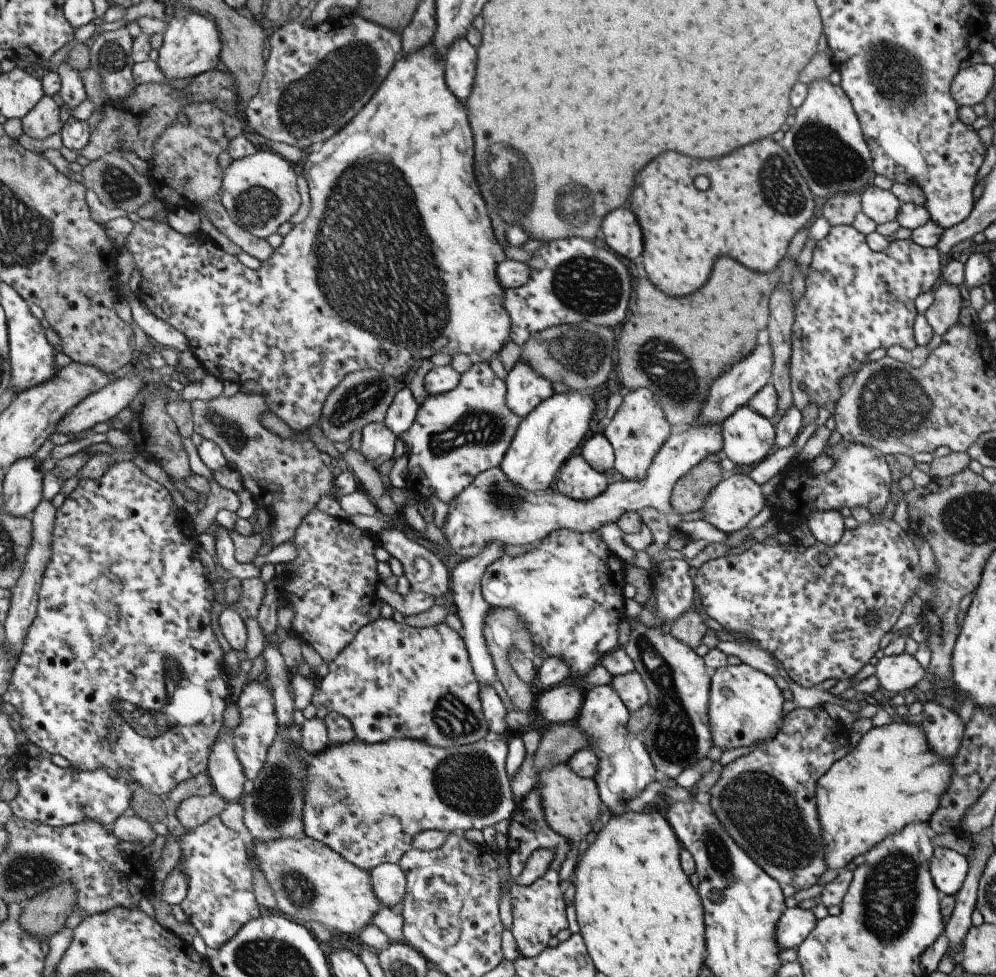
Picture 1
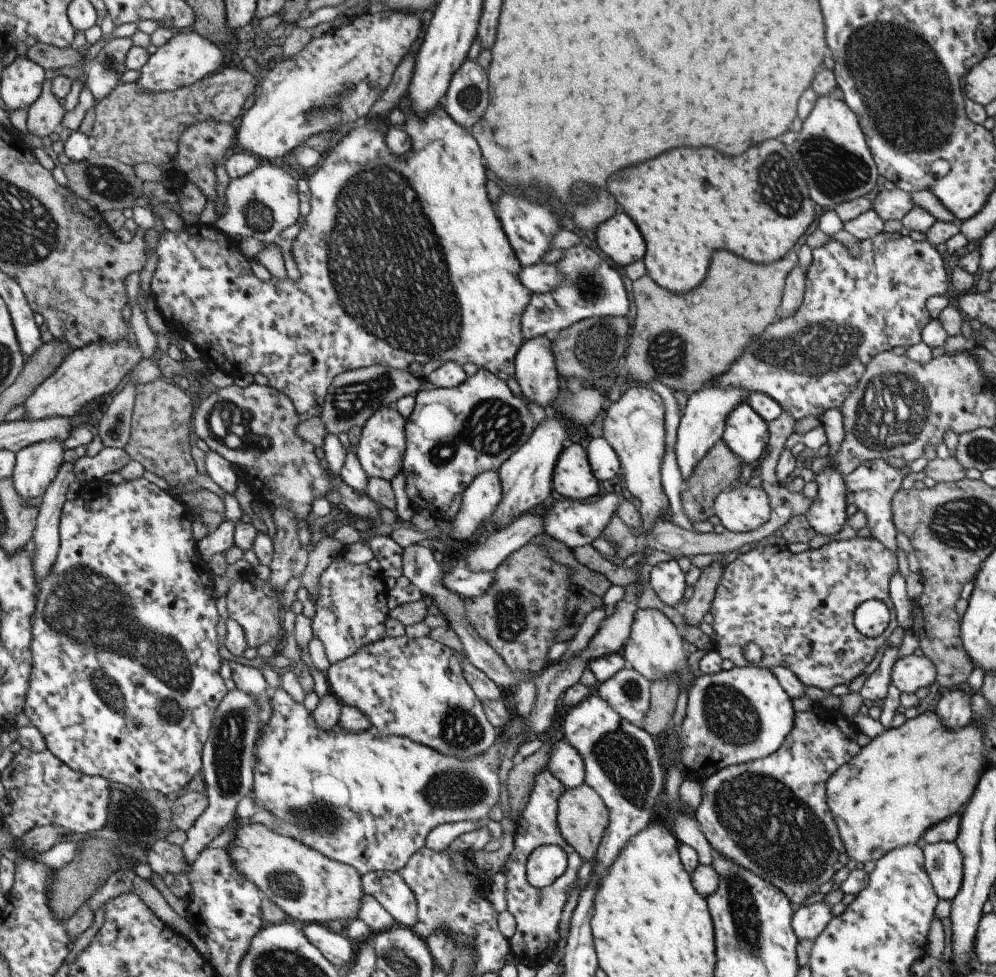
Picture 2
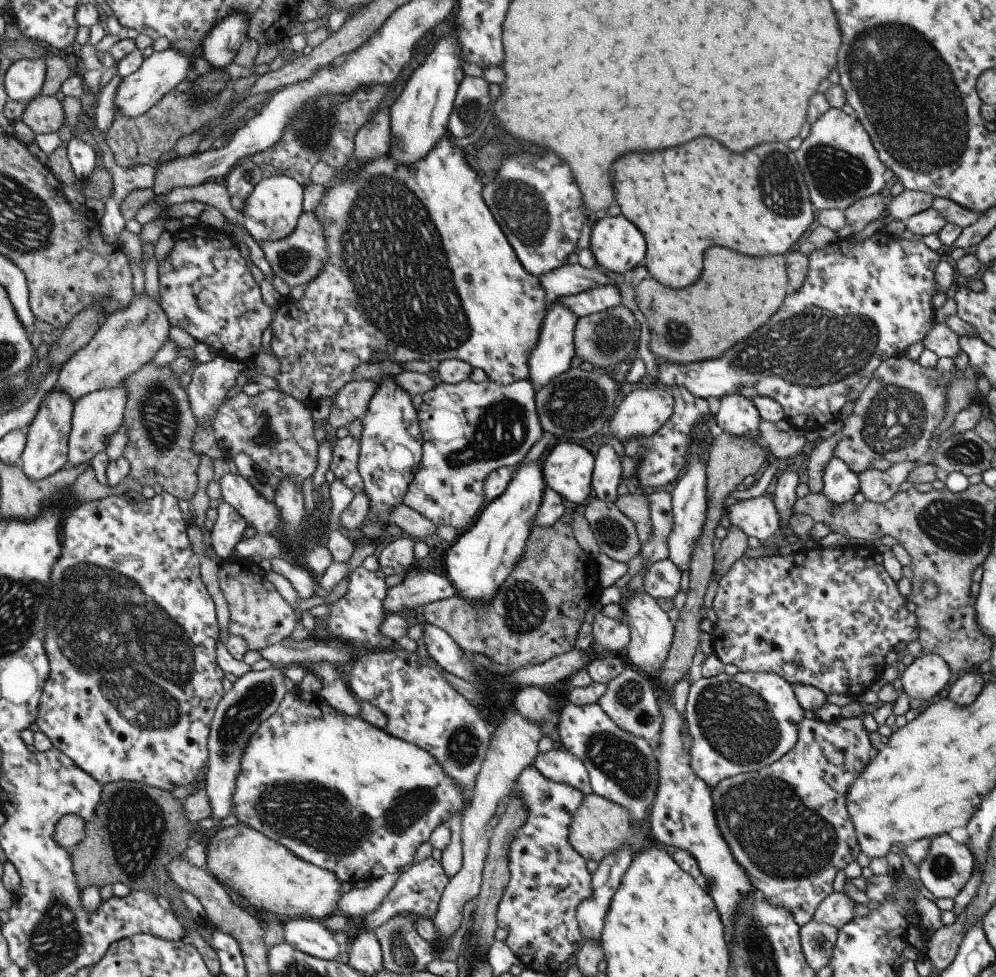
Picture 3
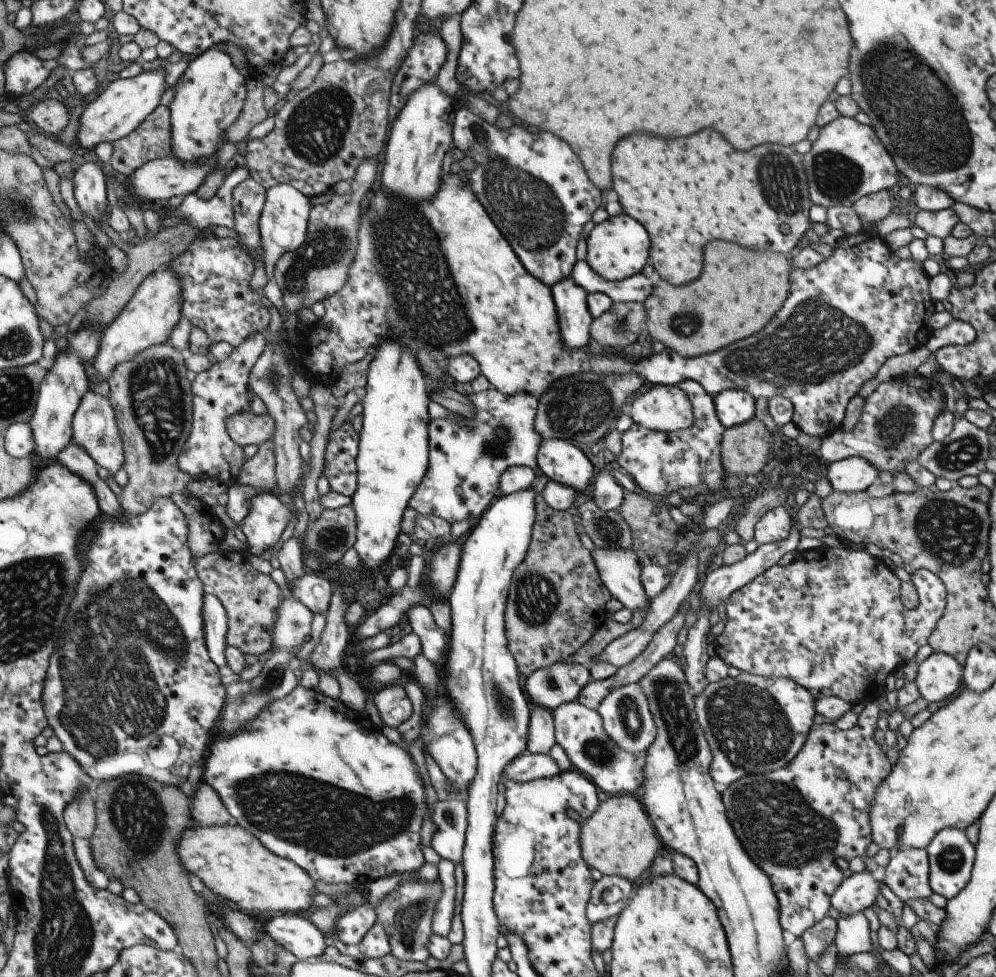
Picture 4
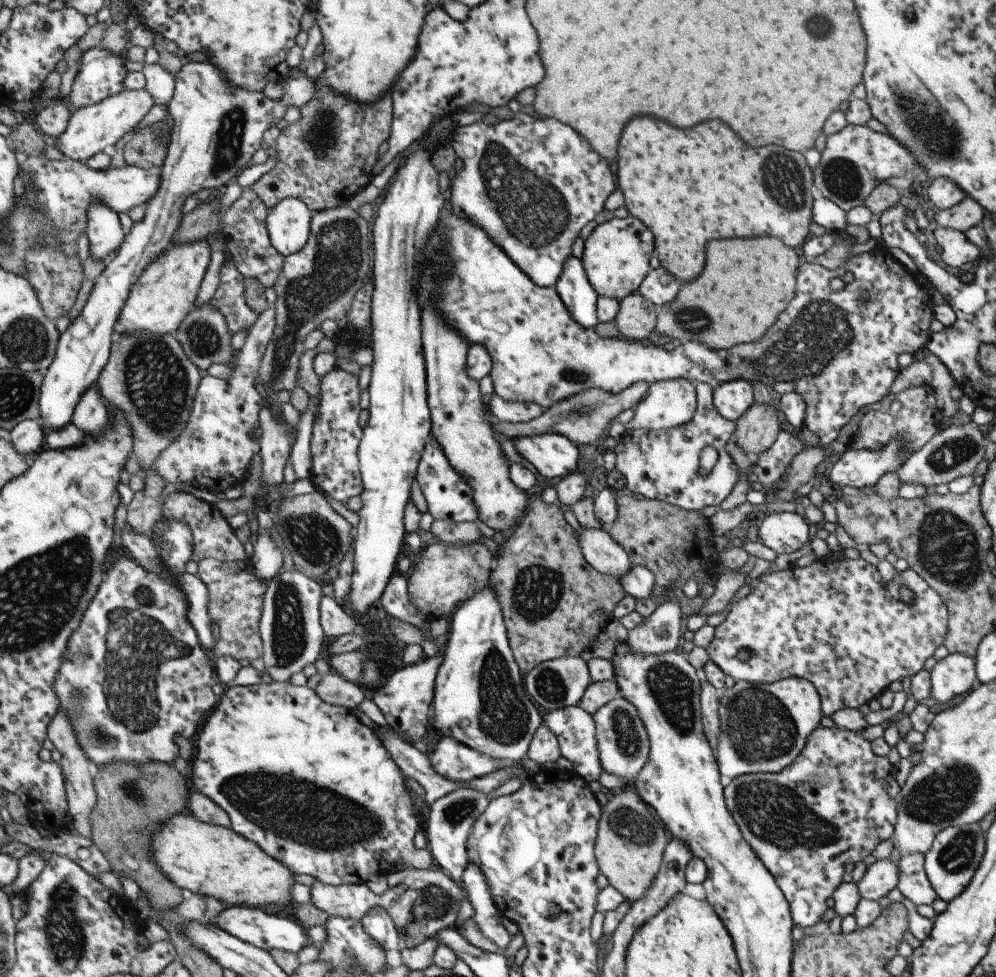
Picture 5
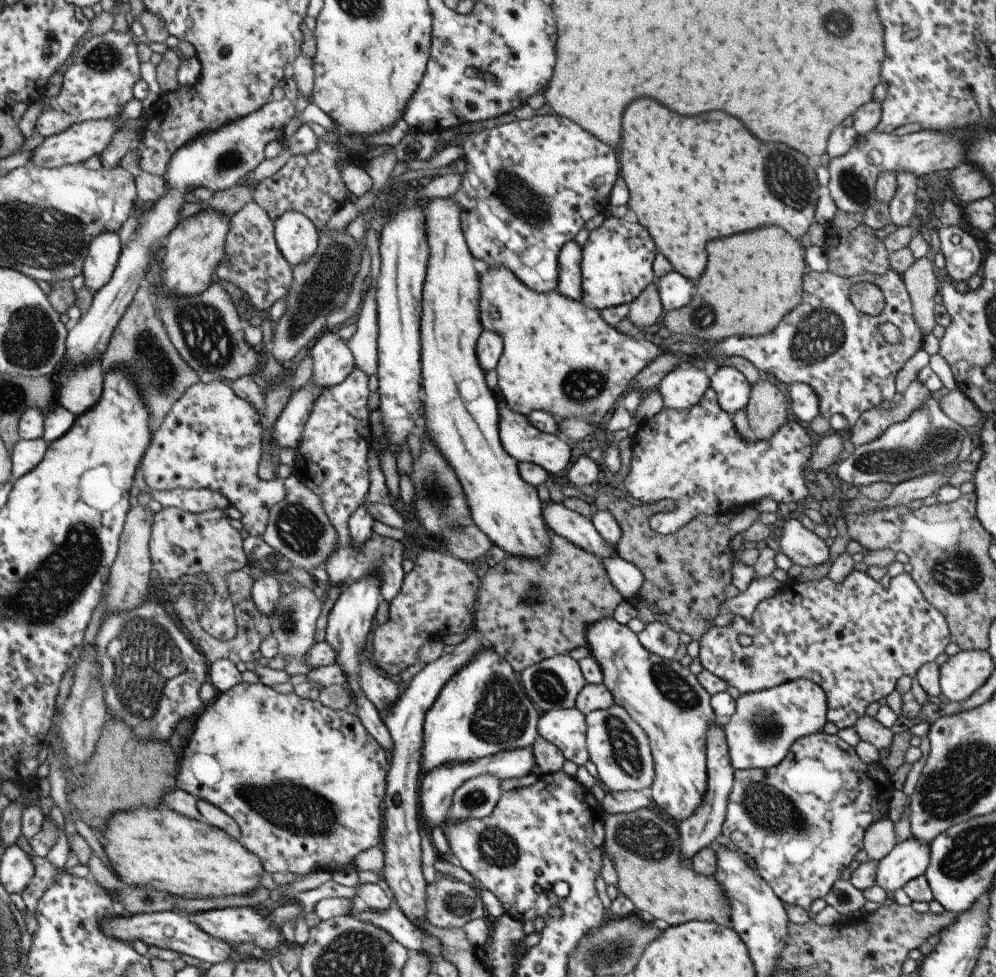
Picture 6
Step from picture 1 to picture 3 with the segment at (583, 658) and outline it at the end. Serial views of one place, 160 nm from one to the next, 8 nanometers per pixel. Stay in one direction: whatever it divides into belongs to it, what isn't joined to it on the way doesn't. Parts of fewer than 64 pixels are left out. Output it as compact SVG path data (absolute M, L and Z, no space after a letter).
M415 564L405 576L402 576L401 583L387 589L382 602L384 616L400 613L404 609L411 612L412 608L445 600L454 594L455 591L447 578L420 569Z

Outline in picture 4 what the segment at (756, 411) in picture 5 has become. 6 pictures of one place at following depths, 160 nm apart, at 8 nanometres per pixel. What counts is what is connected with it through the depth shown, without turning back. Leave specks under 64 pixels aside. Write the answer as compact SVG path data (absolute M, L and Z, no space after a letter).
M755 416L744 423L723 429L720 461L726 476L737 474L753 479L769 454L771 433Z

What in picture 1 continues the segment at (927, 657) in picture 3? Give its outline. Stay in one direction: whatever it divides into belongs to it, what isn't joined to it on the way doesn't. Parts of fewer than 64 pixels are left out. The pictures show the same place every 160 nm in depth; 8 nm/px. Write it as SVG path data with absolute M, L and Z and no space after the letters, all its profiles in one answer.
M905 652L898 655L877 656L874 660L875 673L881 690L886 695L903 694L904 690L915 687L915 684L926 675L913 655Z

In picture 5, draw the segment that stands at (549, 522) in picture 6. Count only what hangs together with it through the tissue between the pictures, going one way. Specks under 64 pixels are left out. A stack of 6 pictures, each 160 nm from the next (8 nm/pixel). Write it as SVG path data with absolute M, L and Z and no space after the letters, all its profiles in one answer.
M583 529L575 531L582 557L597 572L620 578L630 571L632 564L627 553L617 544L610 533L601 529Z

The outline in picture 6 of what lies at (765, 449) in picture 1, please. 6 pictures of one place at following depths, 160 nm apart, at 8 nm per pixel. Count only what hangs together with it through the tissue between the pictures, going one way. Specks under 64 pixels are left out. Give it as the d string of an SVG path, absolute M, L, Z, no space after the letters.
M720 366L710 370L710 387L715 391L718 405L729 416L733 416L748 403L750 385L743 374L731 366Z

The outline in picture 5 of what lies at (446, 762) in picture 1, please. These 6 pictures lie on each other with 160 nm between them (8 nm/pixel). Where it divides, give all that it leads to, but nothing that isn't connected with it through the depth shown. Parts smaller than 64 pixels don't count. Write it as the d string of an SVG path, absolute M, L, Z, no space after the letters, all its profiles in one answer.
M287 681L271 684L261 682L251 686L230 685L223 690L195 746L191 760L188 762L188 776L193 788L210 798L228 814L230 829L234 833L254 842L267 856L279 861L290 873L309 874L315 881L337 886L365 883L369 874L387 876L398 862L403 862L413 869L429 869L434 866L427 847L418 849L412 843L415 832L422 829L423 820L413 810L413 795L406 786L402 772L383 748L377 734L363 725L351 710L323 702L314 690L305 685L299 686Z

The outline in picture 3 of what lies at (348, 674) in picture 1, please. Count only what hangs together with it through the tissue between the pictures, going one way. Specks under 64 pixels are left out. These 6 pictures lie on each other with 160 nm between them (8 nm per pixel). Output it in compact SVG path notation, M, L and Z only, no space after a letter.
M402 648L398 649L397 651L387 650L387 652L377 653L365 652L355 656L351 672L349 672L348 687L357 700L367 701L369 704L379 707L379 710L386 714L385 732L423 749L435 759L435 762L441 766L443 772L446 772L451 782L462 793L462 802L464 803L462 814L470 804L474 794L475 779L488 749L491 738L489 726L475 708L474 703L455 692L442 678L439 673L441 668L435 661L427 666L419 666L419 661L414 653Z

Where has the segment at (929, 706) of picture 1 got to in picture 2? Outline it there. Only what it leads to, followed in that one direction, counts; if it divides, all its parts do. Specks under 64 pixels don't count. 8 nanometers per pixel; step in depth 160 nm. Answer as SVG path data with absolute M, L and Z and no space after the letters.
M960 689L941 691L940 699L934 707L934 711L944 727L955 730L973 720L969 697L965 691Z

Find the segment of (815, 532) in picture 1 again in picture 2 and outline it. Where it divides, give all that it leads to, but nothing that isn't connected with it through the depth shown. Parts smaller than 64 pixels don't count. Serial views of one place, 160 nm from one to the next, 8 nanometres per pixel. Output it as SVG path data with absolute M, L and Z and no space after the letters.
M825 467L812 473L811 469L802 469L800 477L804 482L813 480L818 489L811 506L804 514L809 526L823 536L833 536L846 522L846 488L844 475L835 467Z

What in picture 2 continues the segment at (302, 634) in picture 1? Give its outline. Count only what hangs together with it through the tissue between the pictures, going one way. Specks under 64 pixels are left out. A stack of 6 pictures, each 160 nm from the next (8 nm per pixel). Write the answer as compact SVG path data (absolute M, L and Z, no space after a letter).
M337 554L319 579L319 598L311 619L312 634L322 642L330 664L355 654L363 645L385 637L385 618L388 616L388 596L383 577L371 571L365 563L344 561Z

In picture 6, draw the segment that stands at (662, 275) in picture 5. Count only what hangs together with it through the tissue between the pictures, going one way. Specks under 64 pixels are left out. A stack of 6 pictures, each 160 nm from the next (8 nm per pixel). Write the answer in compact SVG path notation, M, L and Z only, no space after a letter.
M675 271L656 278L653 283L656 284L664 312L688 305L695 292L695 282Z

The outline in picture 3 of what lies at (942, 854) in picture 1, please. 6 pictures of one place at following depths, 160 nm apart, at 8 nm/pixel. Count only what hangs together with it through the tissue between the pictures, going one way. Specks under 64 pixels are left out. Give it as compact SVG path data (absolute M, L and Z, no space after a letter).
M947 833L929 838L928 849L923 860L918 864L919 880L935 899L951 899L965 886L974 868L972 854L963 843L957 843Z

